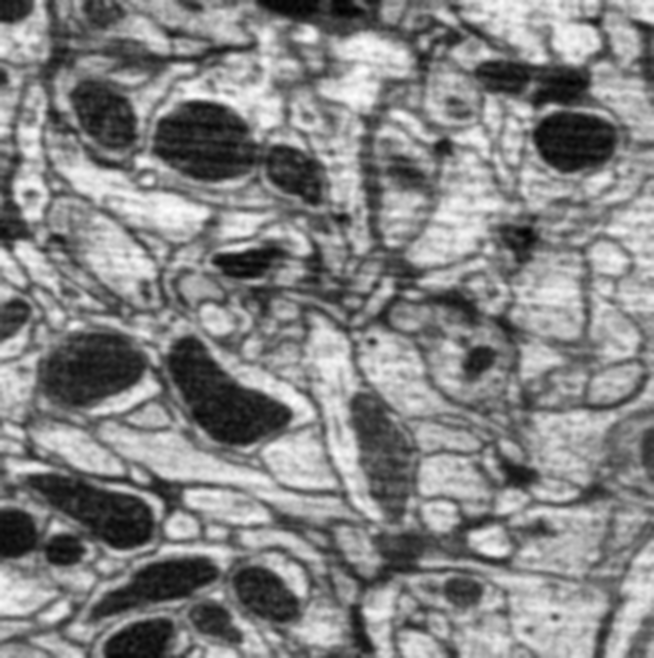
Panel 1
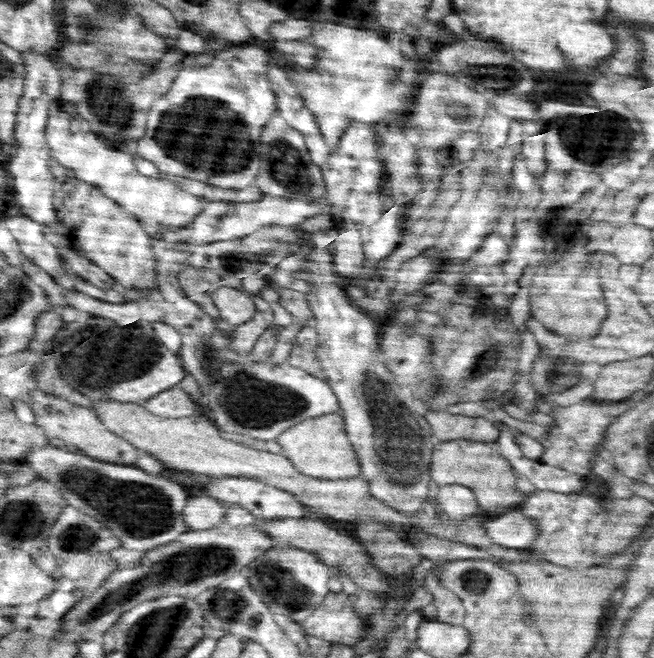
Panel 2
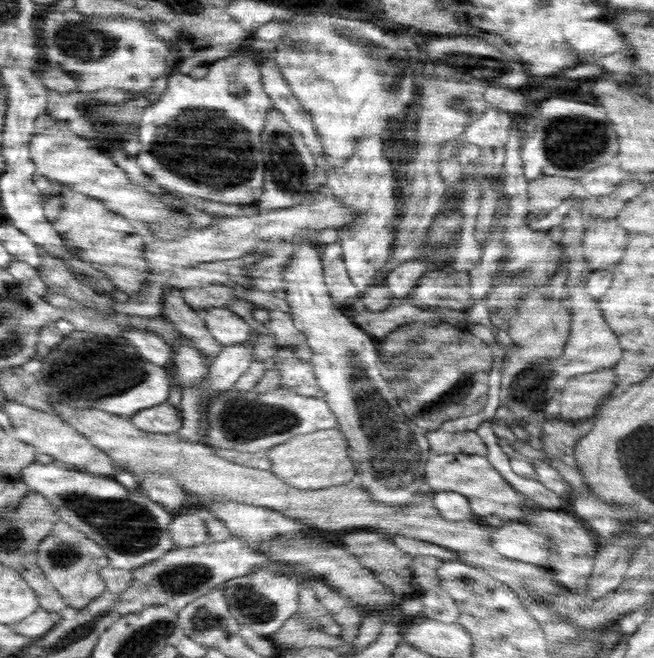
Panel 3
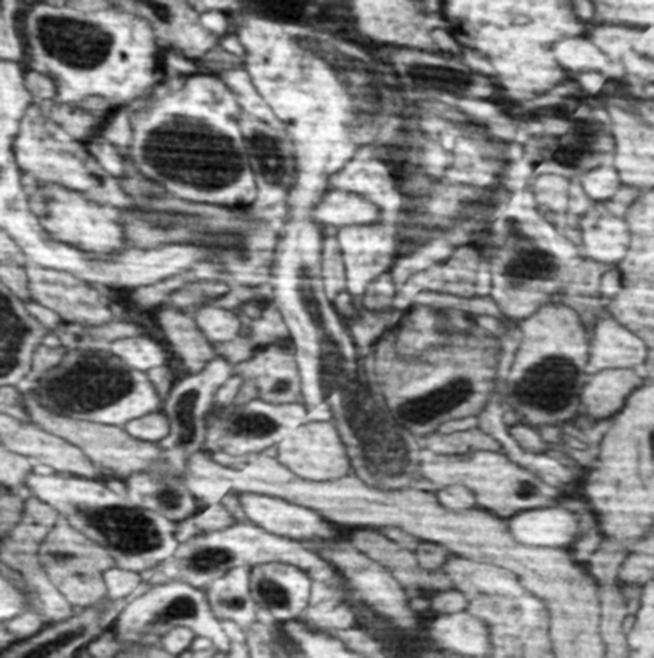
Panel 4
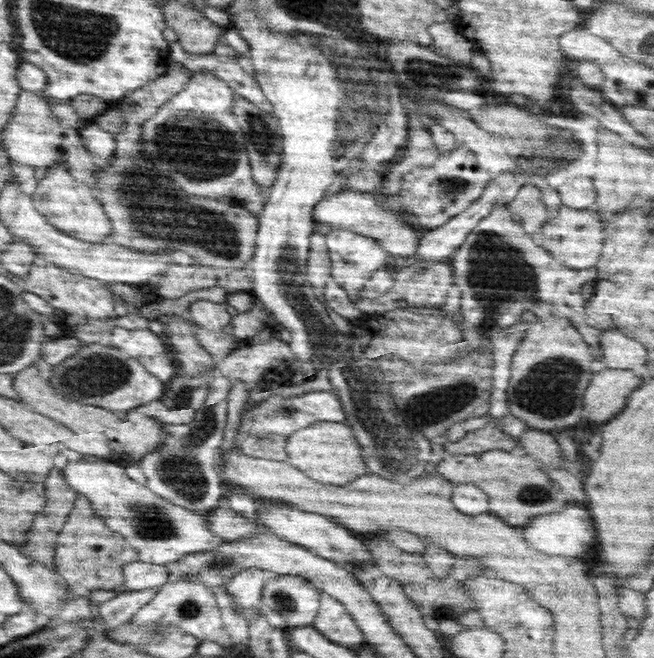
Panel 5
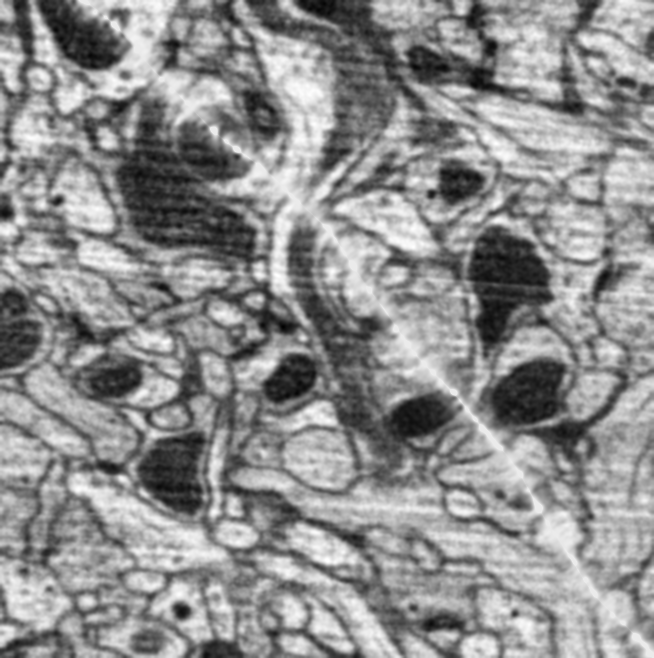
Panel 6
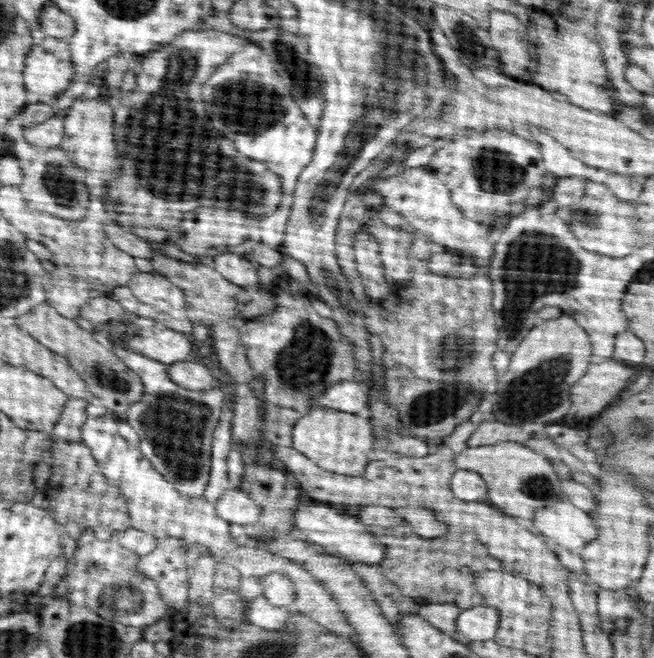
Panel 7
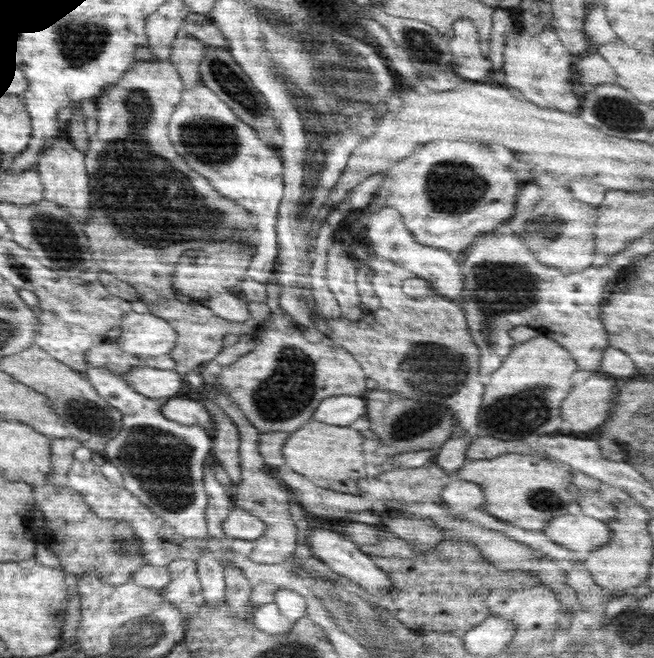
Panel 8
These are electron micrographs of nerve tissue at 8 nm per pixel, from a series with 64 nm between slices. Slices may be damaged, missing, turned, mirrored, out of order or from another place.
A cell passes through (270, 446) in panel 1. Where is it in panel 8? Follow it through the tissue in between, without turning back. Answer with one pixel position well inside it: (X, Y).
(330, 455)

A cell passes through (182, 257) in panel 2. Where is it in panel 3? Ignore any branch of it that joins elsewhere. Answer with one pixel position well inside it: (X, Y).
(189, 322)

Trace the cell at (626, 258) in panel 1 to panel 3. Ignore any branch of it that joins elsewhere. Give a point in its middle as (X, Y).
(604, 243)

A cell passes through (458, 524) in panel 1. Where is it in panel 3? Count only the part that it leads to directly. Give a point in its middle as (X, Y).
(454, 506)

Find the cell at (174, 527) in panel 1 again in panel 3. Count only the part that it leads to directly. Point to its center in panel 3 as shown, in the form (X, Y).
(189, 530)

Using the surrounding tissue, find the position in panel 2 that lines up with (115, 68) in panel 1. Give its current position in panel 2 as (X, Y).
(124, 59)

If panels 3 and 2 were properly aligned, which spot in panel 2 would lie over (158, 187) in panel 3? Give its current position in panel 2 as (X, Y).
(160, 173)

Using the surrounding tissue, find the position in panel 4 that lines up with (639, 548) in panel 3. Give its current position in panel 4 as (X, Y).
(650, 527)

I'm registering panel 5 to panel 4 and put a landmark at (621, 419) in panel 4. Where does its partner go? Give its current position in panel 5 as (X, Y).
(624, 419)

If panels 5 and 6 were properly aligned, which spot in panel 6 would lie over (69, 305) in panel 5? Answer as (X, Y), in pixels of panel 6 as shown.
(85, 306)

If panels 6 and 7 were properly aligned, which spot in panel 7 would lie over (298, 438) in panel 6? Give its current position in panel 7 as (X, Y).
(312, 417)

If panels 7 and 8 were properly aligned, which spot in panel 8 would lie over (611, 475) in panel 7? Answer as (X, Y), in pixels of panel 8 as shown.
(616, 482)

